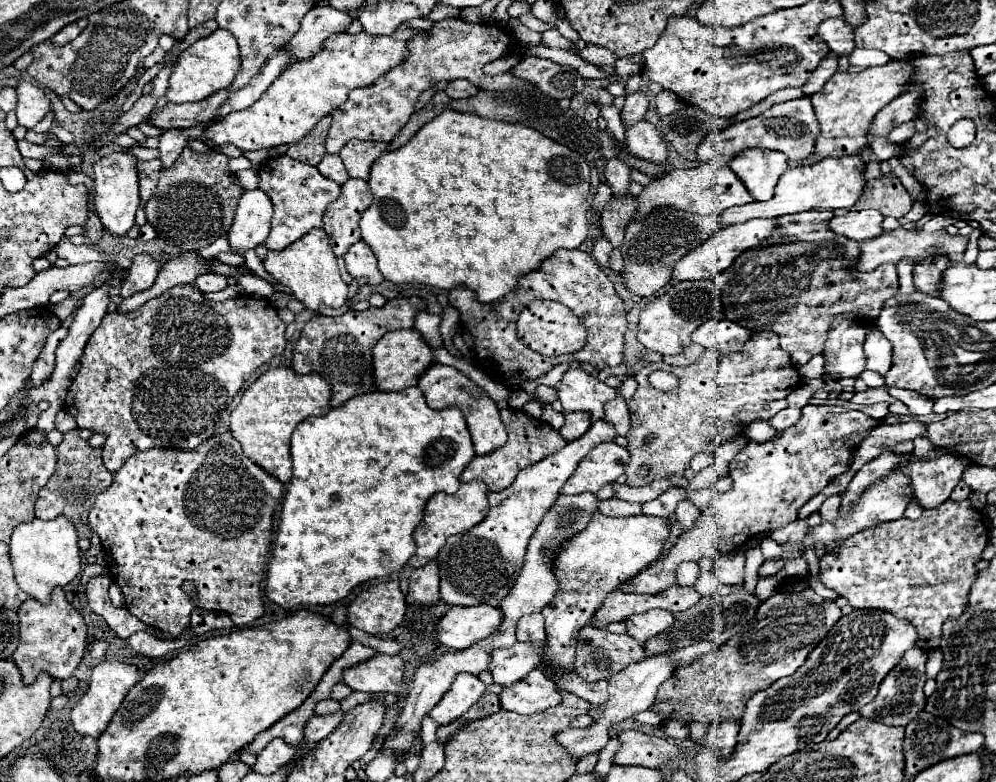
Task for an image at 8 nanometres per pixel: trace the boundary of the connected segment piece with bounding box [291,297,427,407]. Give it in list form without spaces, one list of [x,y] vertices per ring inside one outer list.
[[[397,297],[389,299],[383,307],[369,307],[367,311],[347,311],[339,317],[315,315],[301,331],[299,343],[293,347],[291,367],[295,373],[319,373],[331,387],[333,399],[331,405],[339,407],[351,397],[373,393],[373,347],[389,331],[413,327],[419,311],[425,311],[427,305],[421,297]]]

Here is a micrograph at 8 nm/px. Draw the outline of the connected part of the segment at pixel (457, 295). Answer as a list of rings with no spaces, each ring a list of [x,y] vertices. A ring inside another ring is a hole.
[[[559,249],[553,257],[545,259],[539,269],[521,275],[517,281],[517,287],[493,303],[479,303],[471,293],[465,289],[455,287],[449,291],[449,303],[461,313],[461,325],[473,335],[475,339],[475,359],[485,365],[495,365],[495,371],[499,375],[523,375],[527,379],[537,379],[543,373],[551,371],[557,363],[571,363],[571,361],[583,361],[591,363],[599,369],[621,365],[623,363],[623,347],[625,347],[625,331],[627,331],[627,311],[619,295],[615,293],[613,283],[609,277],[601,271],[601,267],[595,263],[595,259],[585,251],[563,251]],[[544,299],[559,301],[563,305],[569,305],[573,313],[583,321],[587,327],[587,345],[573,355],[559,355],[559,357],[543,357],[531,349],[527,349],[515,335],[515,321],[521,313],[521,309],[533,301]]]

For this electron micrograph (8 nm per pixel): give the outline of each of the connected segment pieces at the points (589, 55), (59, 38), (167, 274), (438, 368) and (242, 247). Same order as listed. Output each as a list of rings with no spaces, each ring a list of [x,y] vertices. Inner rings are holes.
[[[587,43],[587,47],[583,49],[581,57],[583,57],[583,59],[587,59],[589,63],[597,65],[597,67],[613,65],[613,63],[617,61],[617,57],[615,57],[611,51],[607,51],[607,49],[605,49],[605,47],[601,47],[601,45],[593,45],[593,43]]]
[[[79,19],[79,21],[73,21],[71,25],[67,25],[67,27],[63,27],[59,33],[55,33],[55,37],[51,39],[55,45],[65,45],[65,43],[69,43],[69,41],[73,41],[83,29],[85,29],[85,25],[87,25],[87,19]]]
[[[191,251],[191,253],[183,253],[181,257],[175,257],[173,261],[165,263],[157,281],[155,281],[155,285],[151,289],[145,289],[143,293],[135,293],[135,297],[123,299],[121,305],[119,305],[119,311],[133,311],[133,309],[145,305],[149,299],[159,297],[167,289],[171,289],[175,285],[191,283],[197,275],[209,273],[209,269],[201,261],[203,259],[195,251]]]
[[[433,363],[431,369],[427,369],[427,373],[423,373],[419,377],[419,389],[423,391],[427,405],[431,409],[445,409],[445,407],[459,407],[461,409],[477,455],[487,455],[489,451],[505,445],[507,431],[499,419],[499,409],[497,409],[495,401],[477,383],[473,383],[469,377],[465,377],[455,367]]]
[[[259,189],[245,191],[227,235],[231,251],[237,255],[245,255],[245,251],[261,245],[269,235],[271,213],[273,205],[271,199],[265,197],[265,193],[261,193]]]

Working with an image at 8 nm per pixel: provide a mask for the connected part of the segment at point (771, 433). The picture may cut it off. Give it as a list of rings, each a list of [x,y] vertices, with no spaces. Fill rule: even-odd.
[[[753,421],[751,425],[747,425],[745,435],[747,435],[747,439],[755,439],[757,443],[763,443],[763,441],[769,441],[771,437],[775,437],[777,431],[769,425],[769,421]]]

